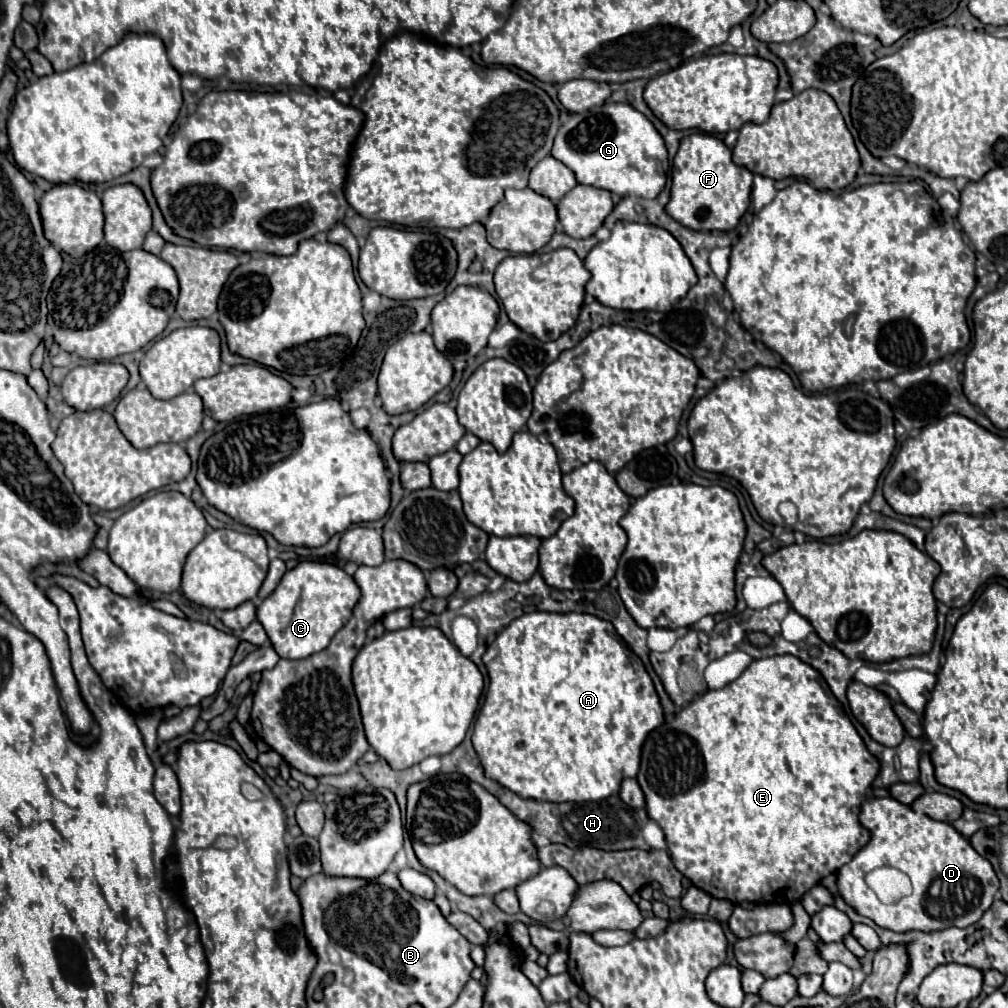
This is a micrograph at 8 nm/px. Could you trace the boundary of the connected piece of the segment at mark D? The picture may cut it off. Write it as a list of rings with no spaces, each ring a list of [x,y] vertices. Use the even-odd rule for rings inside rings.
[[[871,798],[861,808],[861,824],[871,830],[871,840],[865,848],[855,854],[855,858],[843,866],[837,872],[837,886],[841,896],[849,906],[853,906],[861,916],[871,918],[877,926],[893,930],[893,932],[909,932],[909,930],[921,930],[921,932],[937,932],[947,930],[951,926],[955,928],[967,928],[975,924],[983,912],[987,912],[995,900],[995,894],[999,892],[999,878],[987,858],[977,854],[977,850],[971,846],[971,842],[955,830],[949,822],[937,822],[925,814],[917,814],[911,806],[895,800],[895,798]],[[879,866],[893,866],[901,872],[905,872],[913,882],[913,894],[909,898],[883,904],[879,902],[877,894],[865,884],[865,874]]]

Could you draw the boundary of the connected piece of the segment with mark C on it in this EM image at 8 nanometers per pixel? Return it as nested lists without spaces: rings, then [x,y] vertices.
[[[305,560],[289,570],[275,592],[257,608],[257,620],[267,630],[281,658],[307,658],[327,648],[333,634],[351,618],[359,600],[359,586],[345,570],[321,560]]]

